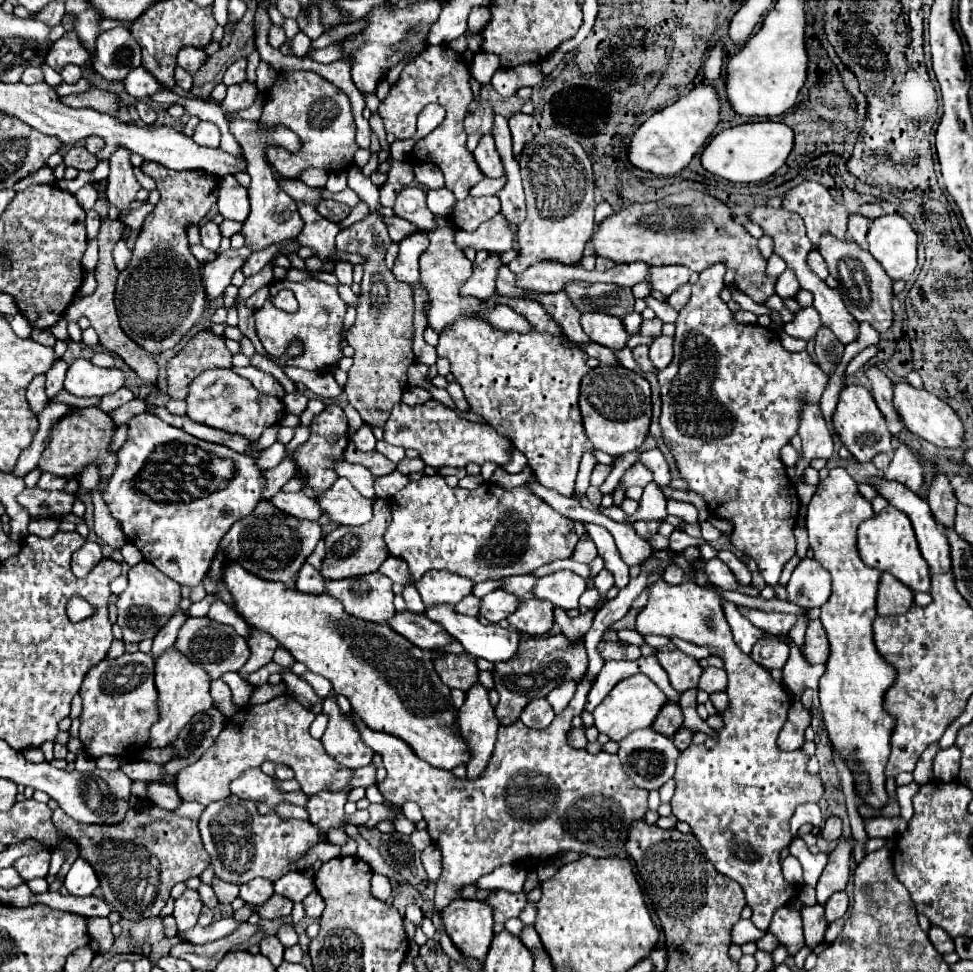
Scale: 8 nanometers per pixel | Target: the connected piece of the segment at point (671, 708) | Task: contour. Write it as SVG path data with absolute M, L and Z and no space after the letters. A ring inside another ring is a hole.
M668 702L666 708L662 708L662 714L658 714L658 718L656 718L656 722L652 724L652 728L654 728L656 732L672 738L672 736L682 728L682 722L684 722L682 710L680 710L676 704Z

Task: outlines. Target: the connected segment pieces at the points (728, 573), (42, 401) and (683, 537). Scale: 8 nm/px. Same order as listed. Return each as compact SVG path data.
M718 558L706 562L706 574L708 574L708 580L710 580L714 586L718 586L718 588L734 590L734 592L740 592L740 594L746 594L746 596L758 596L758 594L760 594L752 584L748 584L748 586L740 584L740 582L734 578L732 570L730 570L722 560L718 560Z
M38 374L30 382L30 386L28 386L28 402L32 406L34 416L38 416L42 412L42 408L48 404L48 398L46 398L46 392L44 392L44 374Z
M676 529L669 536L669 548L674 551L682 551L688 546L700 546L704 543L703 538L694 538Z

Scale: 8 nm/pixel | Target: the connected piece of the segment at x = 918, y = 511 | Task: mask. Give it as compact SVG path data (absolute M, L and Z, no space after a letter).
M872 478L870 484L882 494L892 506L908 514L912 526L916 530L916 540L924 560L930 566L930 574L942 574L950 570L950 548L946 544L946 536L940 530L940 524L934 520L928 502L902 488L902 484L886 484L884 478Z

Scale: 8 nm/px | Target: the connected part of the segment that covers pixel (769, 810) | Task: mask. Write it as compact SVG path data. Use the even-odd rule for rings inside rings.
M658 580L650 588L648 606L640 612L636 620L636 630L642 636L644 634L660 634L668 638L676 636L692 644L706 646L712 650L712 654L724 660L724 668L726 668L730 684L742 684L750 680L750 690L726 690L730 698L730 708L728 712L720 714L724 718L724 728L718 732L718 740L708 738L704 744L690 744L680 754L676 776L674 776L678 780L678 786L670 804L672 804L672 814L678 820L684 820L690 824L692 834L698 838L698 842L706 850L706 856L710 858L714 868L742 886L746 902L754 912L750 920L754 922L756 928L766 932L774 912L790 904L800 894L800 886L794 882L788 882L780 868L780 852L784 846L792 842L788 820L792 818L798 804L818 802L824 794L820 776L812 776L806 772L808 756L802 750L780 752L776 746L778 732L784 726L788 708L792 704L790 694L760 664L756 664L748 654L738 650L732 638L730 626L726 624L720 596L712 590L698 588L690 580L682 582L680 586L668 586L664 580Z

